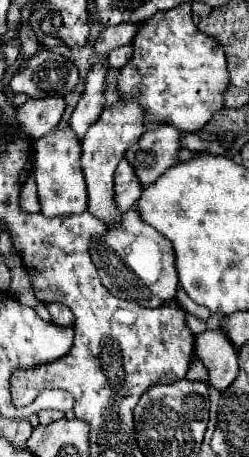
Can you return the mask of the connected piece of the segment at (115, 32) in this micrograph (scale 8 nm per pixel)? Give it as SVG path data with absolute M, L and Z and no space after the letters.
M123 23L123 25L117 25L117 27L107 27L107 29L101 31L97 41L93 43L93 49L95 49L97 55L107 55L115 47L129 45L135 31L137 31L137 25L131 25L131 23Z

